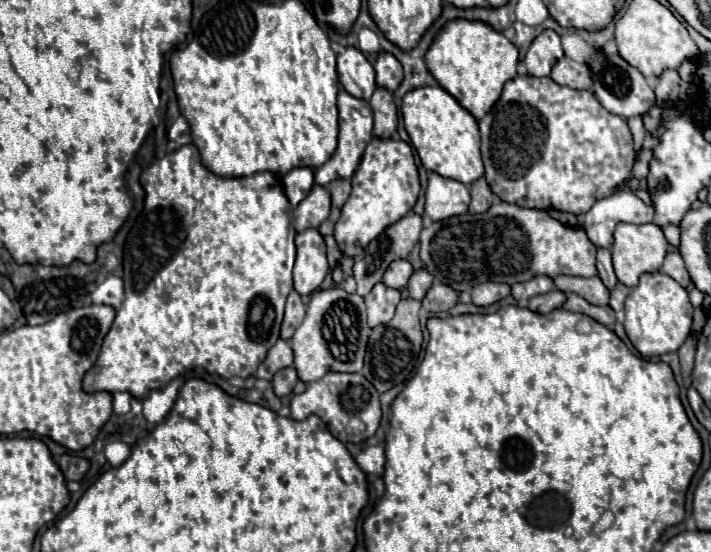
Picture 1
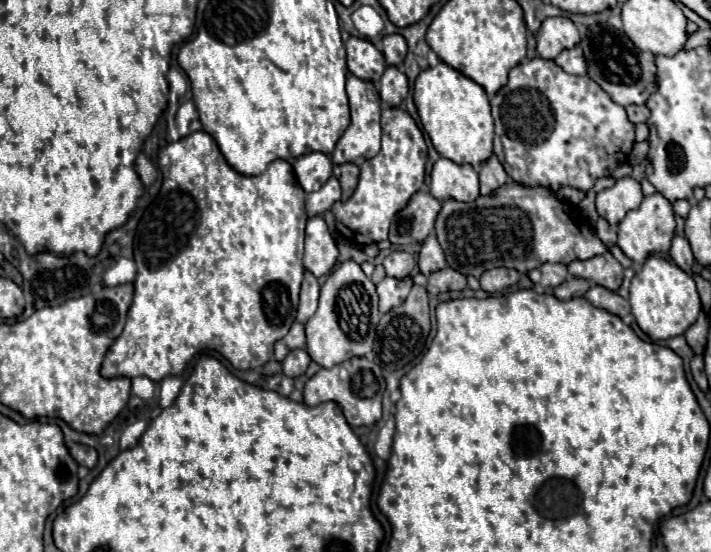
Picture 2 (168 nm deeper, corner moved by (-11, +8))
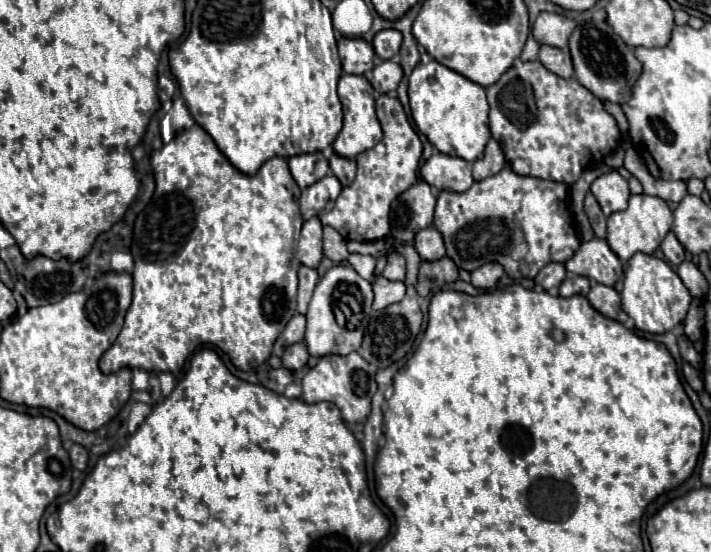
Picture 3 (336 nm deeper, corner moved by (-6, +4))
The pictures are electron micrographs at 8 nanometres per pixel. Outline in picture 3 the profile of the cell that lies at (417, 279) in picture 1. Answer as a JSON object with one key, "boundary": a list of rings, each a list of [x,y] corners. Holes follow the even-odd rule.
{"boundary":[[[427,227],[427,229],[417,233],[417,237],[415,237],[415,249],[417,249],[421,261],[435,261],[435,259],[443,259],[445,257],[443,237],[433,227]]]}

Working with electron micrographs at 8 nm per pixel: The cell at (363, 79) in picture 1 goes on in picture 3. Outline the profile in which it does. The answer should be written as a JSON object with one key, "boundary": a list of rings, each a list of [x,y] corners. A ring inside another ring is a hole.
{"boundary":[[[343,37],[339,43],[339,57],[345,73],[367,75],[375,67],[375,51],[365,39]]]}

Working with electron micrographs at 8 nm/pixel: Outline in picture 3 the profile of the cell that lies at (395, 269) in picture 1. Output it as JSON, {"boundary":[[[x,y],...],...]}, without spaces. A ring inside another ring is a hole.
{"boundary":[[[391,253],[387,257],[387,267],[383,271],[383,277],[389,281],[403,281],[405,279],[405,257],[399,253]]]}

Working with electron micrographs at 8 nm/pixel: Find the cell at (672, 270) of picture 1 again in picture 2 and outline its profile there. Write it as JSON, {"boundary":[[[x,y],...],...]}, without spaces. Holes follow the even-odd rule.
{"boundary":[[[674,237],[672,239],[672,247],[670,247],[670,255],[672,259],[676,261],[676,265],[684,271],[690,271],[692,265],[694,265],[694,255],[692,255],[692,249],[690,249],[690,243],[686,237]]]}

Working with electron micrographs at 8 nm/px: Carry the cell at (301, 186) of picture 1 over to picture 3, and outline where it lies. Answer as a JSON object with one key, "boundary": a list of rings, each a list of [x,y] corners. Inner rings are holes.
{"boundary":[[[309,153],[309,155],[295,155],[289,159],[289,169],[295,179],[295,183],[303,187],[311,187],[311,183],[317,183],[329,173],[329,163],[321,153]]]}

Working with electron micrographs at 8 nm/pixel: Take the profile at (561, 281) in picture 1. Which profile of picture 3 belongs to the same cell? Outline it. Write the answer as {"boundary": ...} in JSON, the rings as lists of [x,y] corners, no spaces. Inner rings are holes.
{"boundary":[[[591,239],[583,243],[565,263],[565,269],[573,275],[581,275],[609,287],[613,287],[615,281],[623,275],[619,257],[603,239]]]}

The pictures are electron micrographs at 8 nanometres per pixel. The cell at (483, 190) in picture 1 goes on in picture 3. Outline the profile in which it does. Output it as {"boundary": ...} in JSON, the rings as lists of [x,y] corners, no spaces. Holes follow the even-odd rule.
{"boundary":[[[491,139],[491,141],[487,143],[485,155],[473,163],[473,175],[475,175],[475,181],[487,179],[487,177],[491,177],[491,175],[497,175],[503,167],[505,167],[503,151],[501,151],[499,143],[497,143],[495,139]]]}

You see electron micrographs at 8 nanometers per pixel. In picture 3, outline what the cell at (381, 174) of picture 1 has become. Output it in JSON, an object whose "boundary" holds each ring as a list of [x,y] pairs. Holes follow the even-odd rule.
{"boundary":[[[379,95],[375,101],[377,119],[383,127],[383,139],[369,151],[363,151],[357,161],[357,177],[349,187],[343,187],[333,209],[321,215],[323,225],[331,225],[345,241],[377,241],[389,233],[391,203],[417,183],[417,167],[421,159],[421,139],[413,131],[397,97]]]}

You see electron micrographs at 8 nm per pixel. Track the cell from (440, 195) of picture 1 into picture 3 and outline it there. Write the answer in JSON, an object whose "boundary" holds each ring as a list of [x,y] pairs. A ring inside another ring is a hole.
{"boundary":[[[433,153],[421,167],[421,177],[437,191],[463,193],[473,183],[471,165],[461,157],[449,157],[445,153]]]}

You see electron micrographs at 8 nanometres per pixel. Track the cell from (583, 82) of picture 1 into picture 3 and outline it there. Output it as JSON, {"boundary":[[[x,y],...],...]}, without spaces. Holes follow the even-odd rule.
{"boundary":[[[543,45],[539,51],[539,61],[559,77],[573,77],[573,63],[571,63],[569,53],[565,53],[557,47]]]}

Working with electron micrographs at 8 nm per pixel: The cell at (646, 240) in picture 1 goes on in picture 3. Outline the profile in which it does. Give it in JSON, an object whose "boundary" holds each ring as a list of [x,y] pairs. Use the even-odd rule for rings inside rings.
{"boundary":[[[631,195],[629,207],[625,211],[613,213],[607,219],[607,243],[615,251],[615,255],[623,261],[631,259],[635,253],[655,253],[659,243],[663,241],[663,235],[673,225],[673,213],[669,205],[661,197],[651,197],[651,195]]]}

